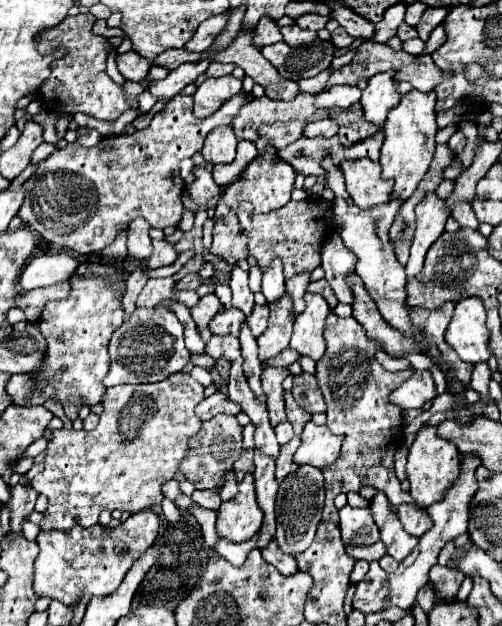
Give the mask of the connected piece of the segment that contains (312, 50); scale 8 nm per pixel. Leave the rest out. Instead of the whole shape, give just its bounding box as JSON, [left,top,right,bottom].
[260,39,336,81]

